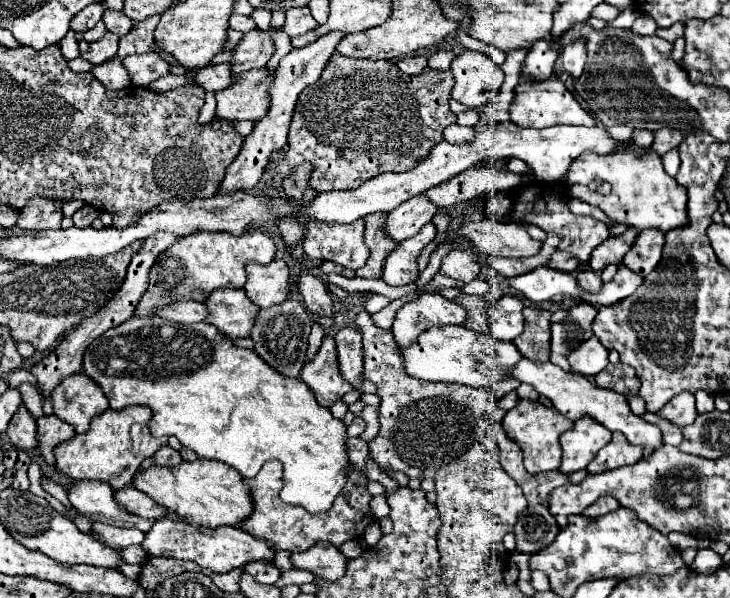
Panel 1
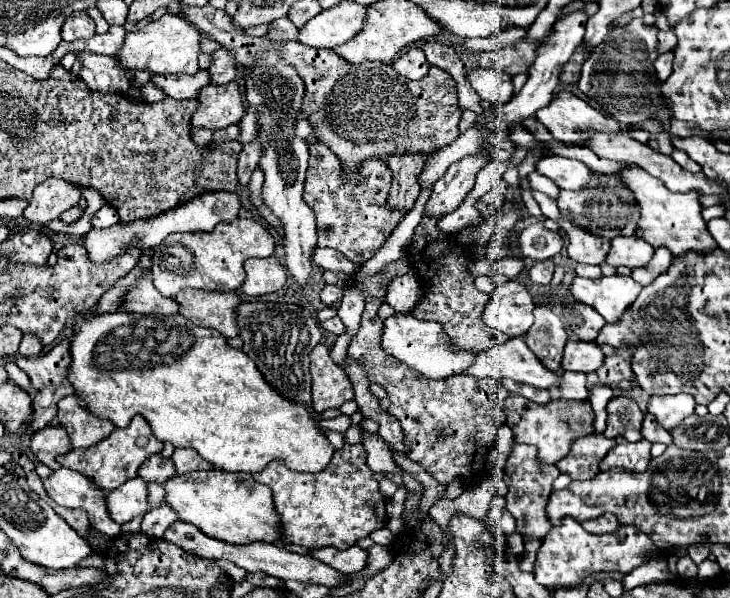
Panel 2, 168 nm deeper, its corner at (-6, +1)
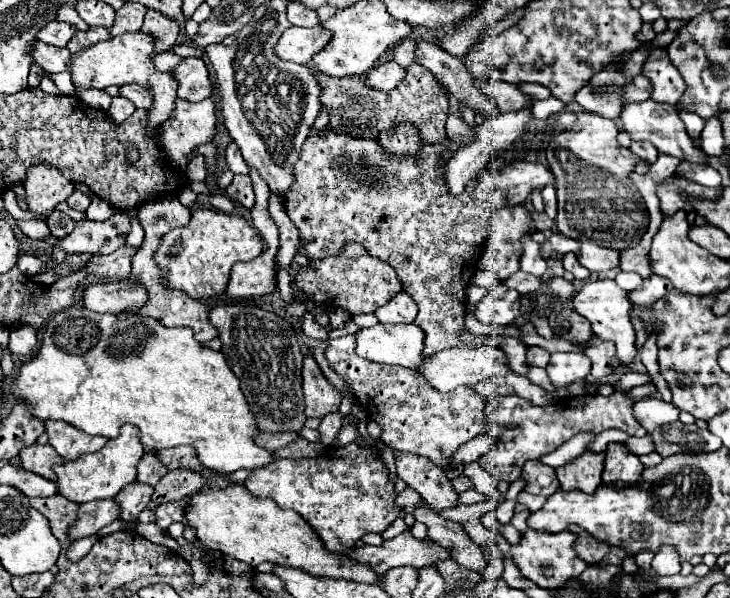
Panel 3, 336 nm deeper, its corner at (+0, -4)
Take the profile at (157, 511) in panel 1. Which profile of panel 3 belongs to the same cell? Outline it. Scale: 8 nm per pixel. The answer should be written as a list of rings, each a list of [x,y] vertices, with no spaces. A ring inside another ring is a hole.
[[[113,498],[111,500],[101,500],[101,502],[87,502],[85,506],[79,506],[77,524],[71,526],[69,536],[71,538],[93,536],[103,526],[117,520],[119,514],[121,514],[121,508],[117,506],[117,502]]]

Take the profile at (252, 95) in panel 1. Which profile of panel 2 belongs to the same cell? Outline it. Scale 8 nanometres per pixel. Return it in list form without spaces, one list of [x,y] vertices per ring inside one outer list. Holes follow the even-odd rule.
[[[237,83],[227,85],[205,85],[199,91],[199,107],[191,115],[191,127],[223,129],[241,121],[245,107],[241,107],[241,93]]]

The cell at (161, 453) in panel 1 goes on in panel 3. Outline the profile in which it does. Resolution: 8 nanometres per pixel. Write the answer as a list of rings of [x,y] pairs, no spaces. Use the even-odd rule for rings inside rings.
[[[139,480],[125,486],[125,490],[121,490],[121,494],[117,494],[117,498],[115,498],[121,506],[121,518],[123,520],[137,520],[139,512],[147,508],[151,494],[153,494],[153,486],[143,484]]]

